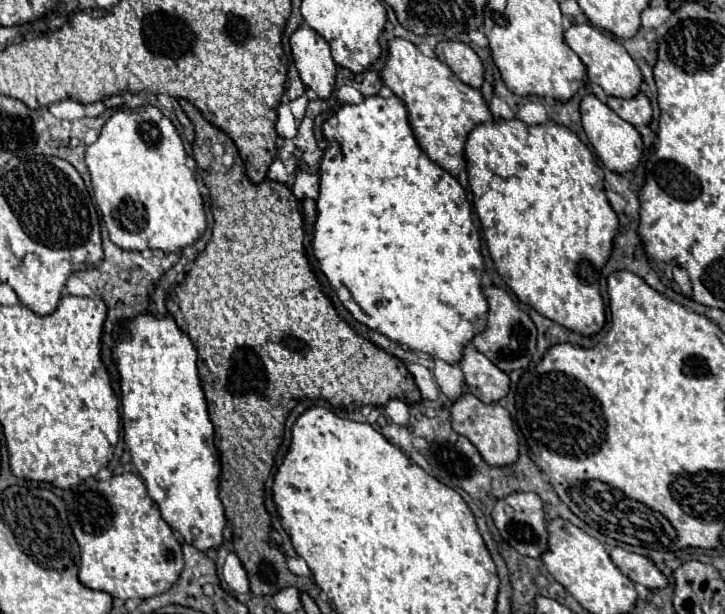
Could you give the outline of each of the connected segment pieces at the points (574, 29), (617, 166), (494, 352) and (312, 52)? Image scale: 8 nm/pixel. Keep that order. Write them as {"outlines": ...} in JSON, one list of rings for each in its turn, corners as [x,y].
{"outlines":[[[[573,23],[569,29],[565,29],[563,37],[565,37],[565,43],[583,61],[589,81],[601,85],[607,95],[629,99],[629,97],[639,93],[639,85],[643,81],[641,71],[639,71],[639,67],[635,65],[635,61],[629,57],[629,53],[625,51],[625,47],[621,43],[617,43],[615,39],[603,35],[601,31],[597,31],[591,25],[579,25],[579,23]]],[[[587,95],[581,101],[579,107],[581,113],[581,121],[583,121],[583,129],[589,137],[589,143],[593,145],[597,157],[601,159],[601,163],[613,171],[613,173],[623,173],[623,171],[631,171],[637,167],[639,159],[641,159],[641,149],[643,149],[643,141],[641,135],[637,133],[637,129],[623,121],[615,111],[611,111],[605,103],[601,103],[595,95]]],[[[495,285],[483,287],[483,295],[487,297],[487,303],[489,303],[487,327],[483,333],[475,335],[471,343],[475,345],[477,351],[481,351],[491,363],[495,363],[505,373],[527,367],[531,363],[533,353],[537,351],[537,345],[535,345],[537,329],[535,329],[531,317],[517,307],[517,303],[509,297],[507,291],[495,287]]],[[[299,27],[289,39],[295,67],[305,87],[313,89],[319,99],[327,99],[335,85],[337,65],[331,57],[327,41],[317,31]]]]}

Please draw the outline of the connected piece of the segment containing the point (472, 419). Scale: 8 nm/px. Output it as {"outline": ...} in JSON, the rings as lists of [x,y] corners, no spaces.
{"outline":[[[465,393],[451,405],[451,425],[453,429],[467,437],[481,453],[489,465],[511,465],[519,453],[519,439],[513,431],[513,421],[499,403],[481,403],[475,395]]]}

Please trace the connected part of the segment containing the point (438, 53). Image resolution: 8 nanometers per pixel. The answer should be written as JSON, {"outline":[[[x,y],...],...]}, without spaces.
{"outline":[[[439,41],[435,47],[435,57],[469,87],[479,89],[483,83],[483,65],[477,53],[461,41]]]}

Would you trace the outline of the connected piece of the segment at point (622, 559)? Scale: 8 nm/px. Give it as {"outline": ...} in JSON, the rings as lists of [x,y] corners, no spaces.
{"outline":[[[611,547],[609,557],[615,563],[615,567],[629,577],[633,583],[641,583],[647,589],[661,589],[667,585],[667,579],[663,573],[655,567],[655,563],[643,555],[625,551],[621,547]]]}

